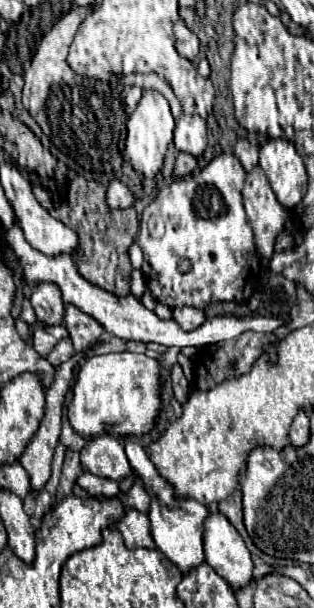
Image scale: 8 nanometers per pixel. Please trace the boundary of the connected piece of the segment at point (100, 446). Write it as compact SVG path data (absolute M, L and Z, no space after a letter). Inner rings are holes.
M111 434L91 438L80 451L80 462L83 470L109 480L123 480L131 474L123 442Z

